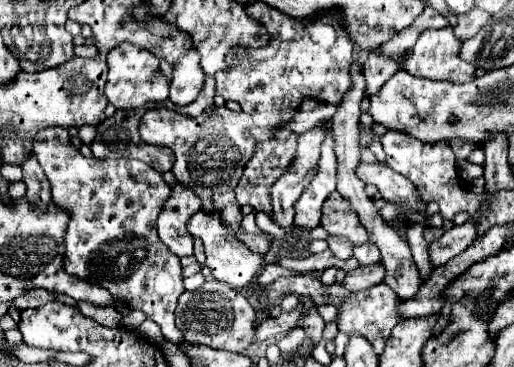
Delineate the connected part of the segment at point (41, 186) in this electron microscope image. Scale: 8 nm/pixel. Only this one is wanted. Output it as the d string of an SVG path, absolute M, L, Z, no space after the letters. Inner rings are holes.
M33 152L25 158L25 162L21 164L21 170L23 170L23 182L27 184L29 202L35 202L37 208L45 208L45 202L51 200L51 188Z

